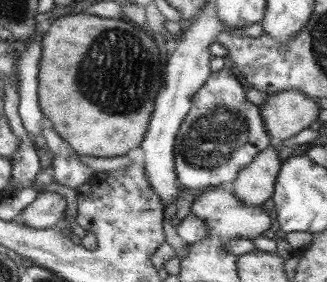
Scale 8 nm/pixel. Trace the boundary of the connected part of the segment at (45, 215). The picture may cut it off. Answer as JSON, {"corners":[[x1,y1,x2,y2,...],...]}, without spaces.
{"corners":[[40,192,18,216,18,221,34,229,56,228,65,219,66,199,58,192]]}

